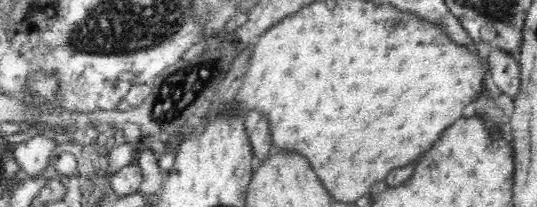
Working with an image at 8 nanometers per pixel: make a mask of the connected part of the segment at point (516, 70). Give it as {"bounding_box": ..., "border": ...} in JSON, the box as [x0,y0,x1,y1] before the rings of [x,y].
{"bounding_box":[488,49,521,100],"border":[[[491,49],[488,64],[492,78],[507,100],[515,100],[521,90],[521,65],[511,55]]]}

